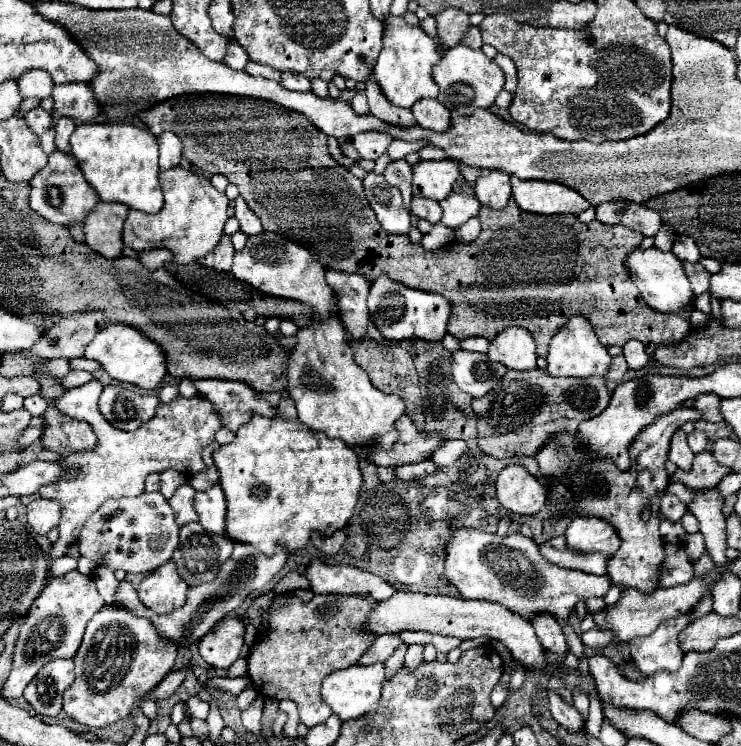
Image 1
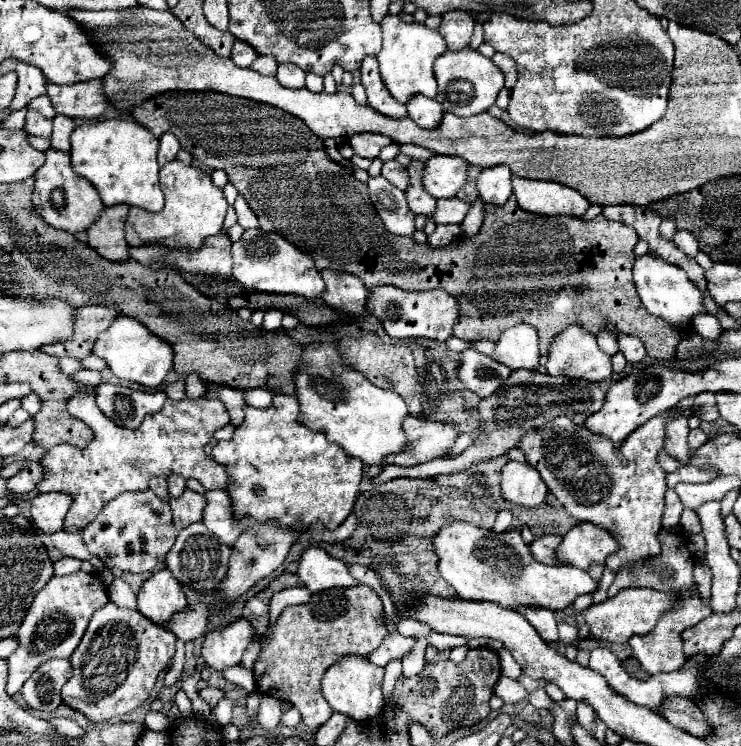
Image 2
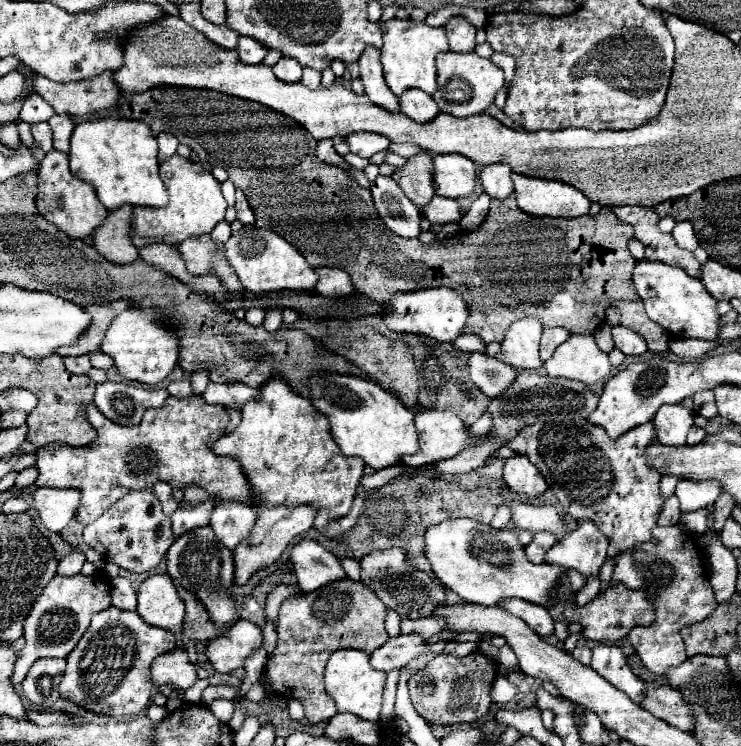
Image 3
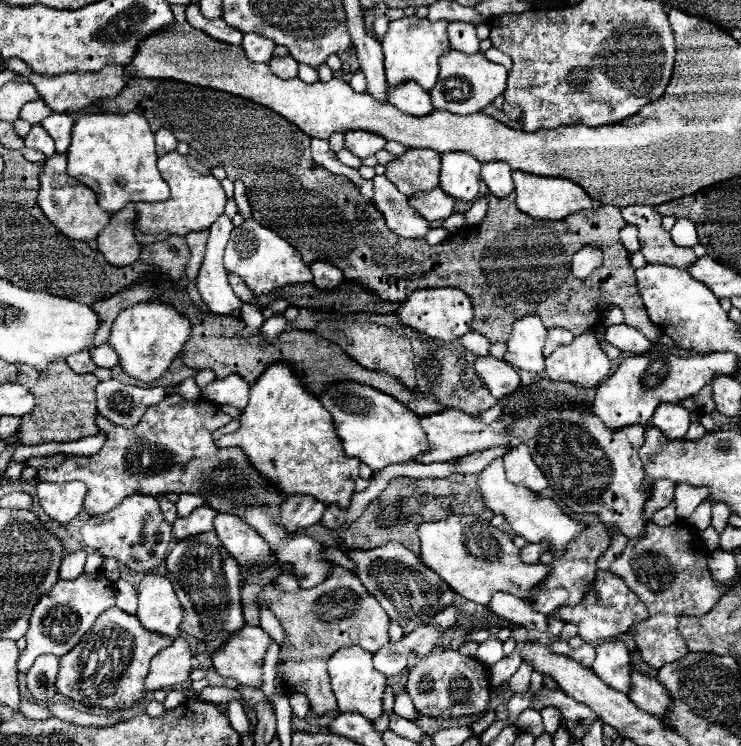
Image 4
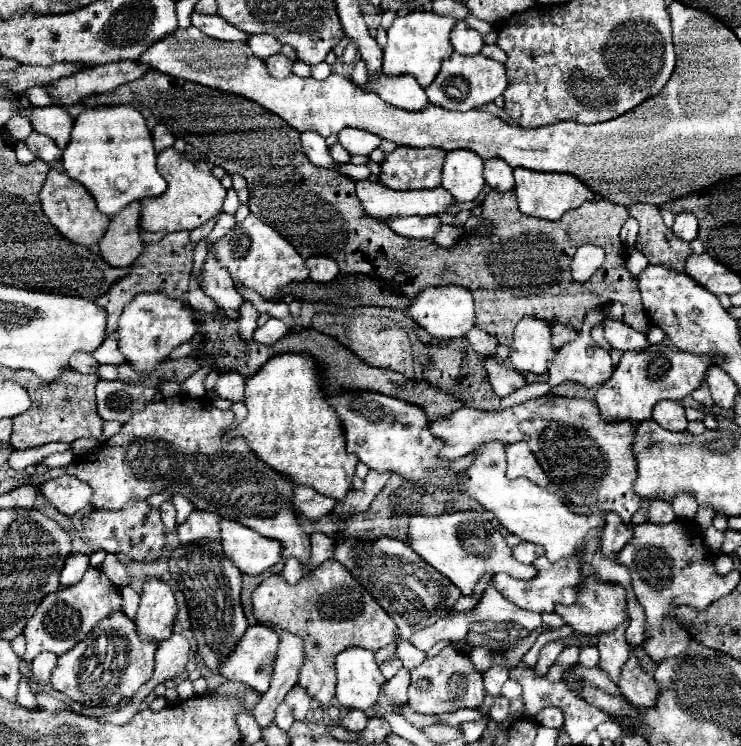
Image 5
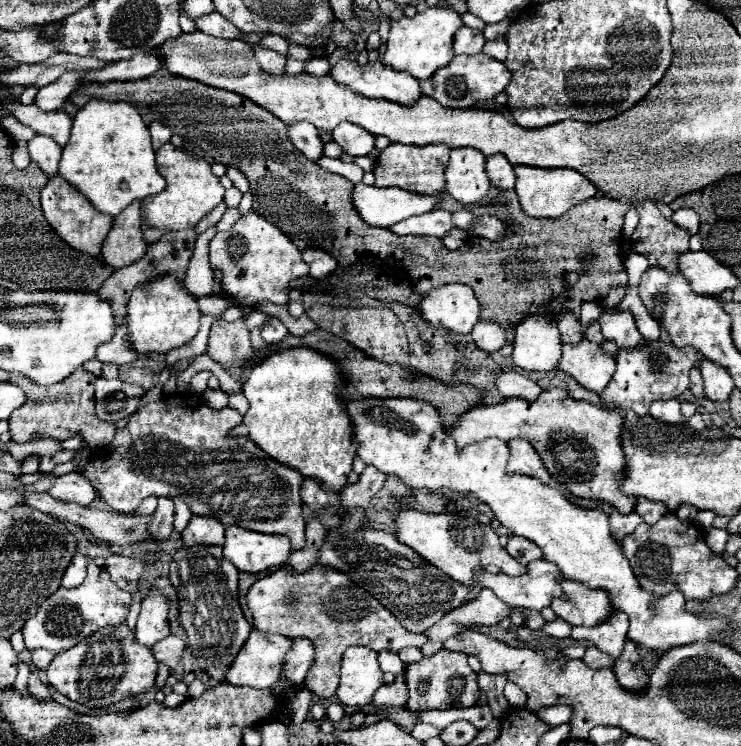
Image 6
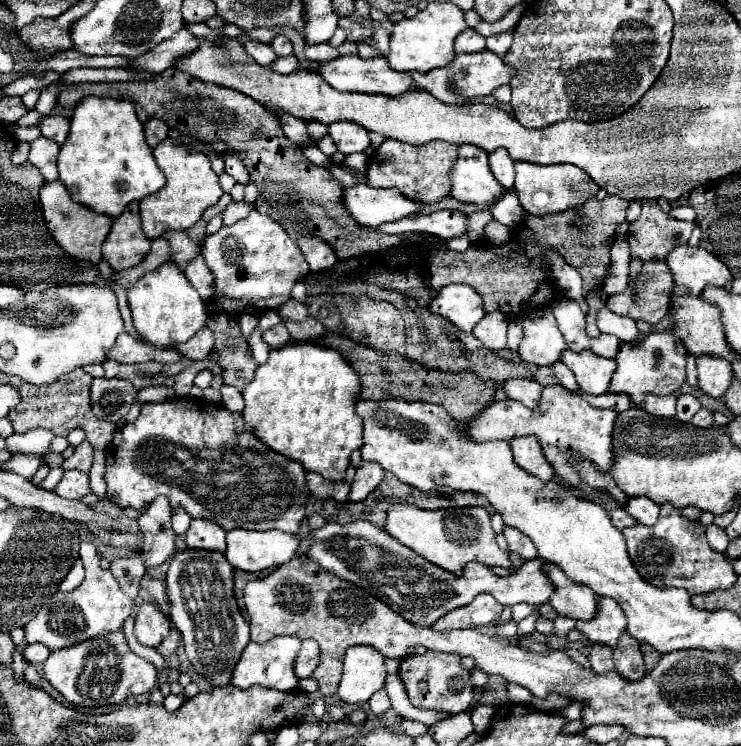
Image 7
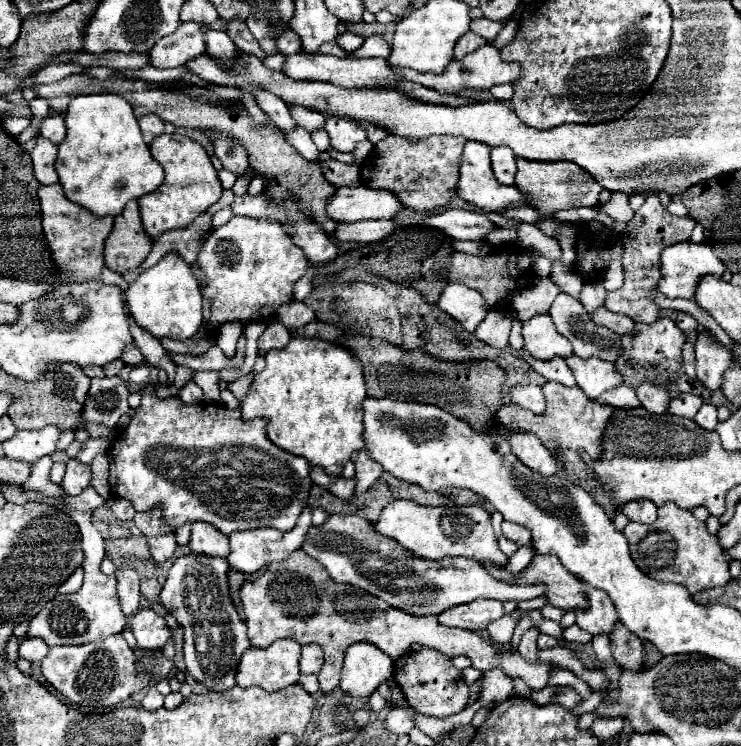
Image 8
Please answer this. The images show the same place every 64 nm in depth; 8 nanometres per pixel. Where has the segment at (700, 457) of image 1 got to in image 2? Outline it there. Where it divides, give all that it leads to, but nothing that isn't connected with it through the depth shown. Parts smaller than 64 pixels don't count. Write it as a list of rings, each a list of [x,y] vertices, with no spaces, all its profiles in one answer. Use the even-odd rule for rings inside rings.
[[[684,466],[680,472],[676,472],[678,482],[708,482],[716,476],[712,476],[712,472],[702,472],[700,468],[688,468]]]

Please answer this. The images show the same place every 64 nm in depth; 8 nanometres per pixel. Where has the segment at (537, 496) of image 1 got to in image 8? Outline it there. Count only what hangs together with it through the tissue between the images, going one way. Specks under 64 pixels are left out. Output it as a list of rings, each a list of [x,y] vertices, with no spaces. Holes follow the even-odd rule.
[[[516,432],[508,436],[512,452],[532,470],[544,474],[544,476],[552,476],[558,470],[558,460],[554,458],[554,454],[542,444],[542,440],[532,434],[532,432]]]

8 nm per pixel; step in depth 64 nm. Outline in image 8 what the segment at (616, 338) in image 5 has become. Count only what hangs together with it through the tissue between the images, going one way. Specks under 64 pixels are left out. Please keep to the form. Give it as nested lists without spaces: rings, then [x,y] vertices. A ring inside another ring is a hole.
[[[600,306],[600,308],[592,314],[592,320],[594,320],[596,324],[600,324],[600,326],[610,328],[610,330],[616,332],[616,334],[628,334],[628,332],[632,332],[632,328],[634,328],[634,320],[632,320],[632,318],[628,318],[628,316],[624,316],[624,314],[608,312],[606,306]]]

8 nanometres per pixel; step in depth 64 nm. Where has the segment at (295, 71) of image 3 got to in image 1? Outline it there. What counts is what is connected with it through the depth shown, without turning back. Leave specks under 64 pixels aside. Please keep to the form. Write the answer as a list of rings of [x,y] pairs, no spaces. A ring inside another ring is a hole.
[[[284,72],[280,84],[282,84],[284,88],[288,88],[288,90],[298,90],[298,92],[308,92],[308,90],[312,90],[312,88],[310,88],[310,80],[308,80],[306,76],[298,74],[298,72]]]

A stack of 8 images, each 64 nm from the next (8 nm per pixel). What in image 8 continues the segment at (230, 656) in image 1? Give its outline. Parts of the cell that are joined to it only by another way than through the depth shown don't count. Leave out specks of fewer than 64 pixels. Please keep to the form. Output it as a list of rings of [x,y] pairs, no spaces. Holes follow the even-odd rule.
[[[278,640],[266,650],[248,648],[240,660],[236,684],[240,688],[260,686],[268,692],[296,684],[300,678],[298,648],[300,646],[296,640]]]

